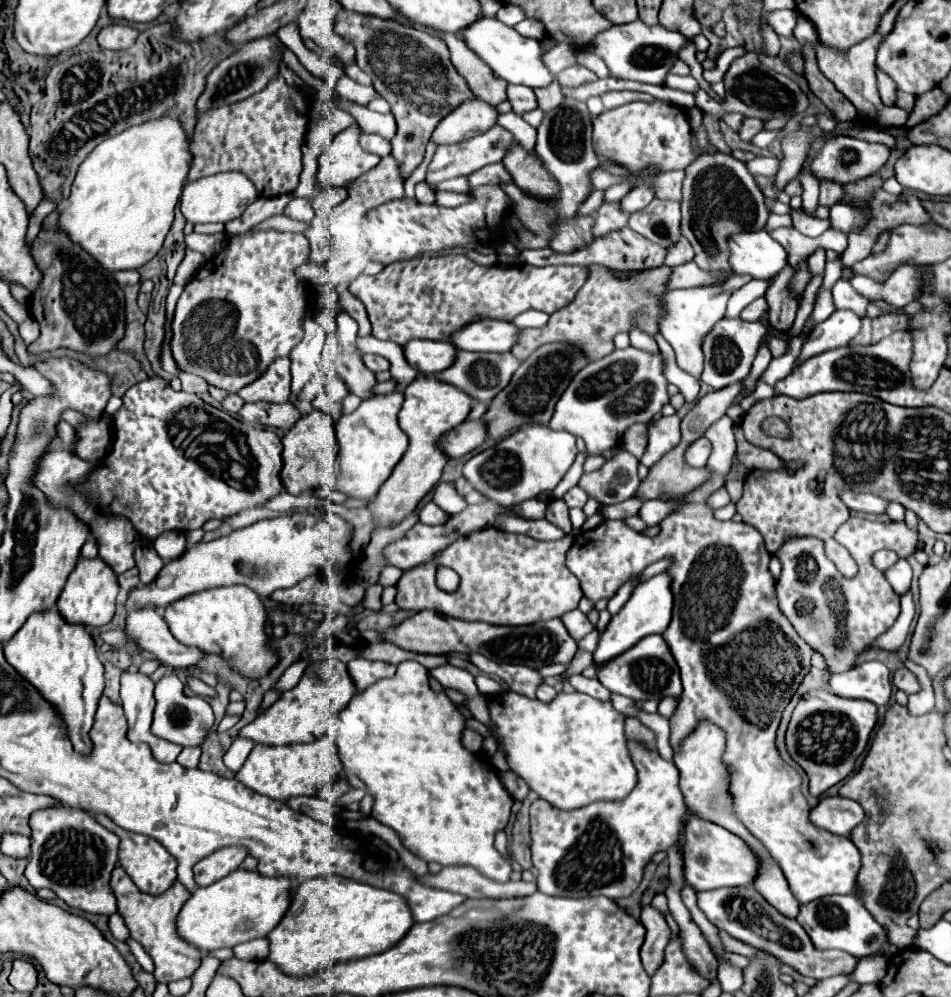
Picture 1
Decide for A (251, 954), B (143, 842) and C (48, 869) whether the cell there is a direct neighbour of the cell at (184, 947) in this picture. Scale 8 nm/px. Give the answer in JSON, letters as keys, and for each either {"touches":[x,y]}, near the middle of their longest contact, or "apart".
{"A":"apart","B":{"touches":[142,890]},"C":{"touches":[112,889]}}

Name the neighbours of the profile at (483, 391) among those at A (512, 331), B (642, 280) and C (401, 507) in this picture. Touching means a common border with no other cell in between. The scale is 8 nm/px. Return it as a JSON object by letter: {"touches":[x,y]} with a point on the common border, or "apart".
{"A":{"touches":[484,351]},"B":{"touches":[516,356]},"C":{"touches":[454,385]}}

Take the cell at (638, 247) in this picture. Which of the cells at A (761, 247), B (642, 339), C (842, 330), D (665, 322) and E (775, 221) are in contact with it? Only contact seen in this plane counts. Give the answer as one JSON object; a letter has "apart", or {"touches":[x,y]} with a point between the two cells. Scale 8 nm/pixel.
{"A":"apart","B":"apart","C":"apart","D":"apart","E":"apart"}

